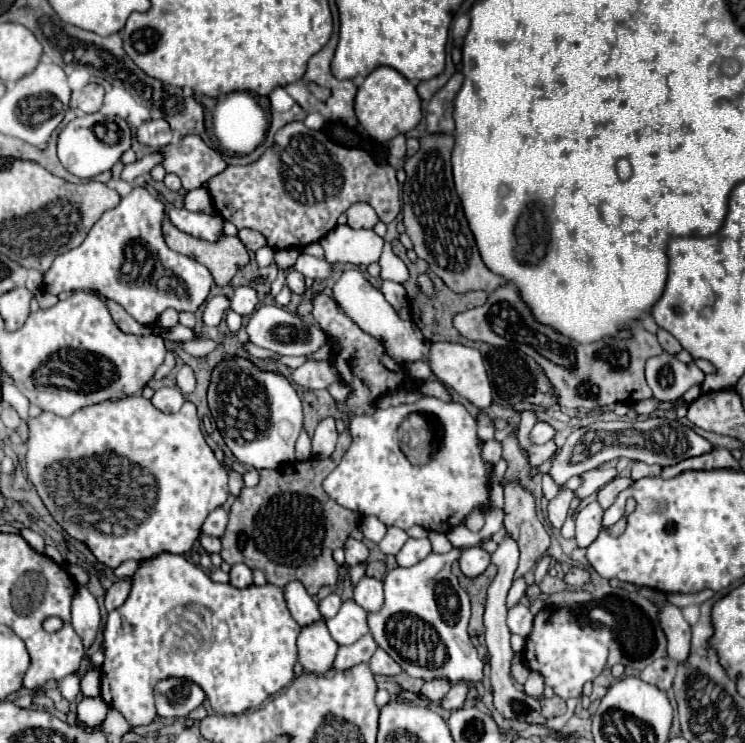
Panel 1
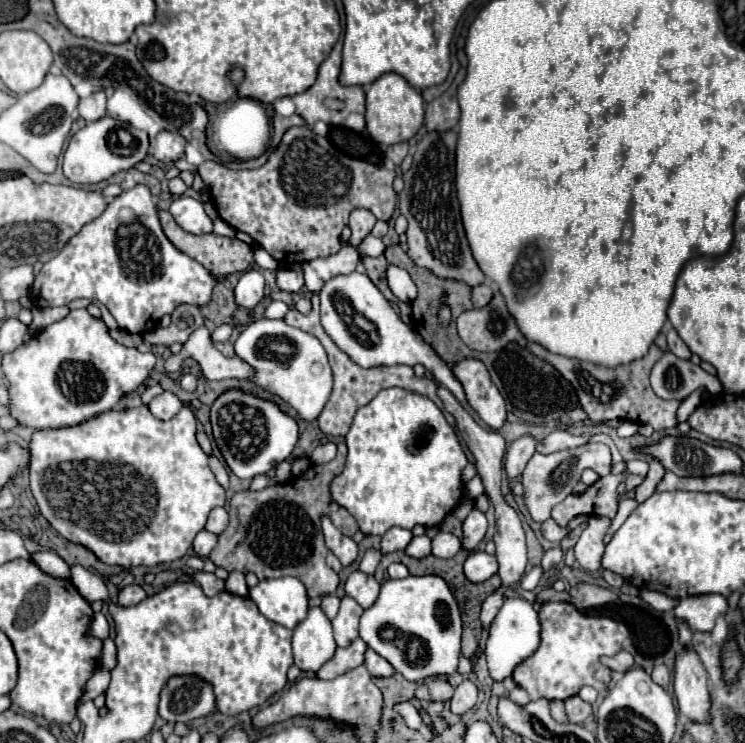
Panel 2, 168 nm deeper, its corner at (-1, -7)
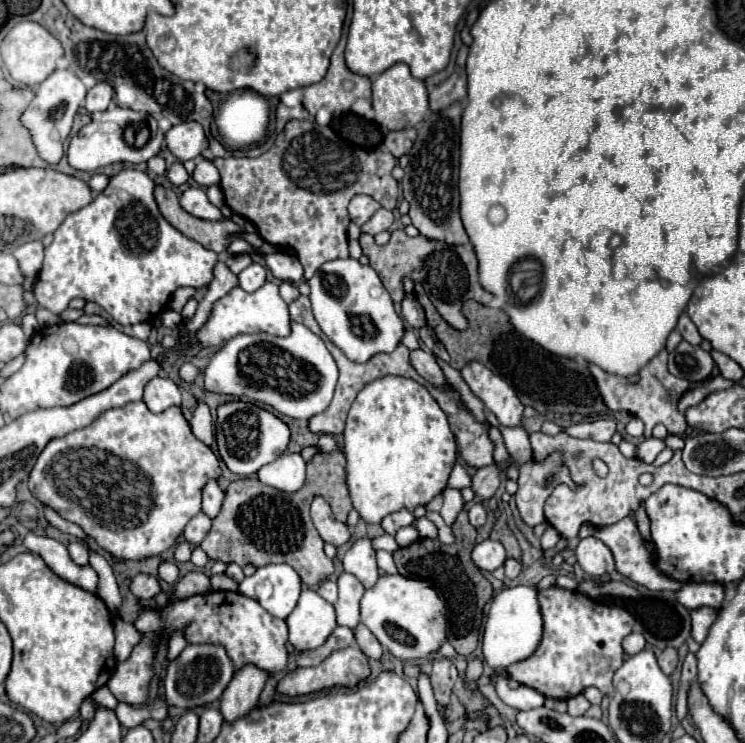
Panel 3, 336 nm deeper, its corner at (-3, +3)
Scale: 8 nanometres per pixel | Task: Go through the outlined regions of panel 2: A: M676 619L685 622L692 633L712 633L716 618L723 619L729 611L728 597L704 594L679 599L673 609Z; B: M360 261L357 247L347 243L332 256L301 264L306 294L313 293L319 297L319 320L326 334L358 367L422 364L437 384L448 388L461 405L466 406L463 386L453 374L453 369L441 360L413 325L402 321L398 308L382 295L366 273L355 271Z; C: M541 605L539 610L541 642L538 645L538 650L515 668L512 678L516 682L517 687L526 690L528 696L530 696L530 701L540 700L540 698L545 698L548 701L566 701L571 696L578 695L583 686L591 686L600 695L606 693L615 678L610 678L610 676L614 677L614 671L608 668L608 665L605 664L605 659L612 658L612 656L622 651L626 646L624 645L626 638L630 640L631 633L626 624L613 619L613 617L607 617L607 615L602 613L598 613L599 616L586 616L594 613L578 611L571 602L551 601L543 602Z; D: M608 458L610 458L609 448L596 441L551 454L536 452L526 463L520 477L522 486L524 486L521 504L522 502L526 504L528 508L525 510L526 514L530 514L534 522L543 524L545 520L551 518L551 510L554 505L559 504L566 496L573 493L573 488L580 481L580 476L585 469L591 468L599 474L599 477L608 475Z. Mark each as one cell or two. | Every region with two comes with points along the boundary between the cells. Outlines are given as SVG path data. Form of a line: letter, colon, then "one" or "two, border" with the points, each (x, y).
A: one
B: two, border (355, 271), (339, 273), (330, 277), (317, 293)
C: one
D: one

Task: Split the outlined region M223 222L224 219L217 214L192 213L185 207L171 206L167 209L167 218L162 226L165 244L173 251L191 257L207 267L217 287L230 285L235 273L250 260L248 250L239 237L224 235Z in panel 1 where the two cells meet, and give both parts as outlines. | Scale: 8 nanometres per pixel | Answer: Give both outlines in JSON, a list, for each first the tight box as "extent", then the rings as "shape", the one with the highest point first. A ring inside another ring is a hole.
[{"extent":[167,206,224,243],"shape":[[[171,206],[167,217],[176,229],[201,240],[217,243],[224,236],[224,219],[217,214],[192,213],[185,207]]]},{"extent":[162,217,250,287],"shape":[[[168,217],[163,222],[162,235],[170,249],[207,267],[217,287],[230,285],[235,273],[250,260],[247,248],[237,236],[224,235],[217,243],[210,243],[179,231]]]}]

